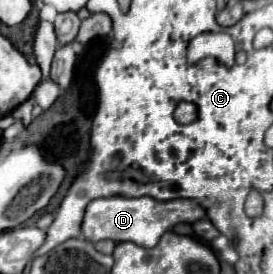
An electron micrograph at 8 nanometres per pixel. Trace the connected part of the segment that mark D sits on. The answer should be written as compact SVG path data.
M102 197L88 203L82 223L82 235L88 241L112 239L116 243L132 241L140 247L154 247L162 233L172 229L176 223L194 223L204 215L204 209L190 199L156 201L152 197Z

